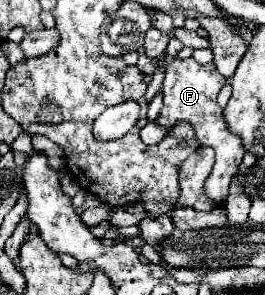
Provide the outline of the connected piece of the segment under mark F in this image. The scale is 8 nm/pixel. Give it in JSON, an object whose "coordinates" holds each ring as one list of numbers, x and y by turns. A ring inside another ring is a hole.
{"coordinates":[[174,57,164,73,164,85,162,85,164,107,158,115,158,119,154,121,160,127,172,129,178,119,188,119,196,129,198,142,214,149,216,161,210,177,204,181,204,193,208,199,212,199,216,203,222,203,228,197,230,179,236,175,238,165,242,163,242,157,244,157,242,141,240,141,240,137,234,137,234,133,230,133,228,127,224,125,222,109,216,101,222,85,224,85,224,77,214,69,214,65,198,65,194,61,194,57,188,57,188,59]]}

